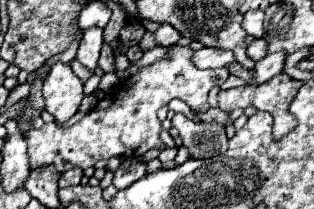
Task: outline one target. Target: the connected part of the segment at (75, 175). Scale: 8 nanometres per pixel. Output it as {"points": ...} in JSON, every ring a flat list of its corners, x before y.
{"points":[[74,167,74,169,70,169,70,171,66,171,66,173,62,173,62,175,60,175,58,185,60,185,60,187,68,187,68,185,80,185,82,175,84,175,84,173,82,173,78,167]]}

